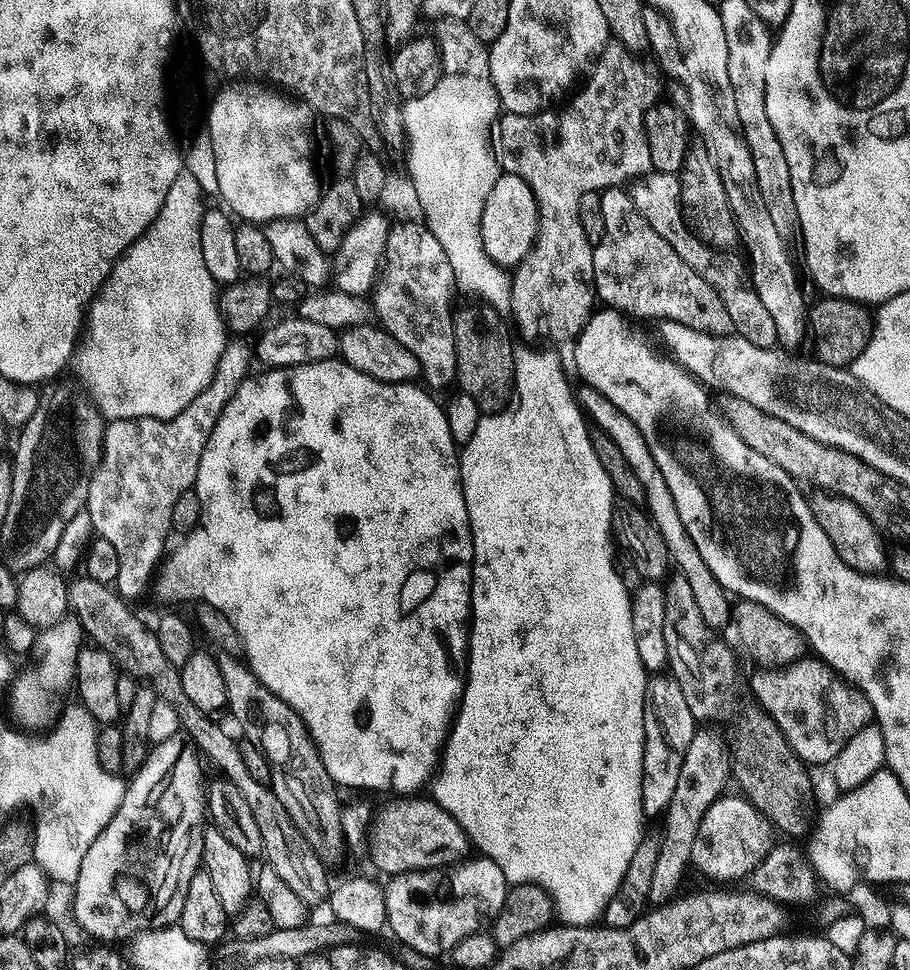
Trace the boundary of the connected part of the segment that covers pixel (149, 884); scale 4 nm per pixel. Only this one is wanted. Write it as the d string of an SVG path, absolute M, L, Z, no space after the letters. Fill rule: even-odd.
M184 734L155 745L143 764L131 773L132 784L130 780L125 787L122 802L106 830L90 842L74 885L72 912L81 930L96 942L128 942L141 932L166 928L179 921L186 886L190 886L190 878L201 867L204 855L206 788L202 780L200 784L200 764L195 755L193 745Z

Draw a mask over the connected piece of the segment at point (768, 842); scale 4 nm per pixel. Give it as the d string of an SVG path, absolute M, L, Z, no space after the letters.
M721 794L710 806L710 810L706 810L694 838L691 867L698 868L714 880L749 877L778 843L771 822L749 800L740 794L728 795Z

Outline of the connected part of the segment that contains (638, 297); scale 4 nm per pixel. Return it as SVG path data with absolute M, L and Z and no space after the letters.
M617 186L605 188L600 197L602 218L606 218L606 234L602 234L602 242L592 249L592 286L597 301L633 317L649 316L653 322L682 322L682 326L690 326L690 330L698 330L702 334L733 335L730 314L714 286L674 254L674 246L670 246L670 242L666 242L666 238L657 234L654 226L638 214L631 195Z

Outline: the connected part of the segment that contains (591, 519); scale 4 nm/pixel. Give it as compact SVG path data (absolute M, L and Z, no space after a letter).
M532 350L529 356L517 355L514 360L512 369L512 395L507 405L497 411L481 415L478 422L478 430L474 430L474 438L466 442L459 449L458 459L460 461L460 485L462 494L466 498L466 510L468 511L468 525L472 531L472 593L470 607L470 623L468 626L468 641L466 651L466 675L464 678L464 692L460 696L460 703L457 707L455 717L452 721L452 727L448 730L448 738L444 741L444 747L441 751L438 761L438 767L430 781L431 799L466 834L472 839L473 845L477 849L481 848L483 855L487 859L498 862L498 867L502 874L506 874L509 885L513 884L536 884L544 888L552 896L554 912L557 917L565 924L582 924L592 926L604 913L604 906L609 900L615 897L620 888L622 878L626 874L626 866L630 866L630 858L634 858L634 850L638 850L642 839L642 822L645 823L645 814L642 810L642 754L644 753L644 709L648 698L648 685L650 683L649 673L642 666L638 658L638 646L634 643L634 622L632 621L632 596L622 586L620 571L616 568L617 557L612 556L614 549L614 537L612 534L612 514L614 511L614 493L610 478L606 478L606 470L602 470L602 462L598 462L598 454L594 454L592 445L593 433L588 432L590 429L589 421L581 412L578 402L574 397L572 386L568 386L568 380L564 377L564 364L560 361L559 351L556 350Z

